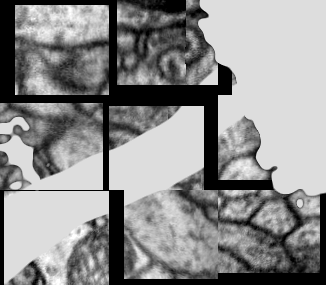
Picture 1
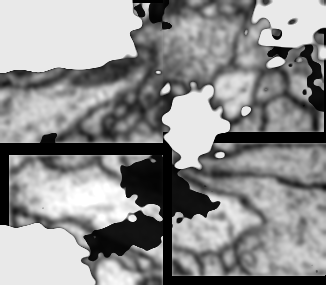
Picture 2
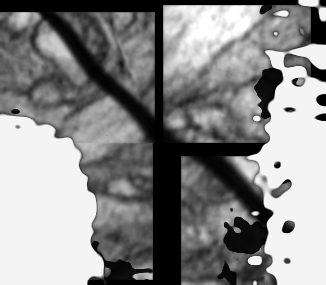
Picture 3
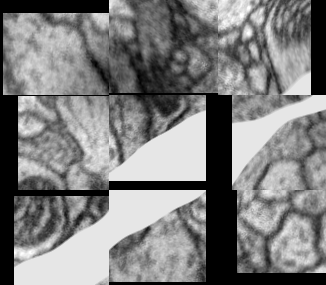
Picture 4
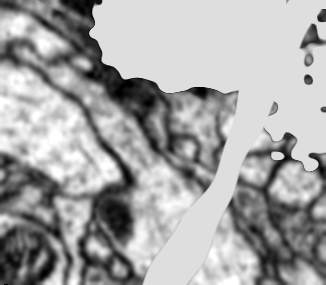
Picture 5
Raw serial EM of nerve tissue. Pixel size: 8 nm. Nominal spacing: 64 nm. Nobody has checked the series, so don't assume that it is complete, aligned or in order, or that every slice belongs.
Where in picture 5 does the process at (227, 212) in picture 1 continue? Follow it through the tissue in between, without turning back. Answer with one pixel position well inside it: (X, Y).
(253, 170)

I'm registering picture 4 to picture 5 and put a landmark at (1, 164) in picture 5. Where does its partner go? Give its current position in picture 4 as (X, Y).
(41, 118)

